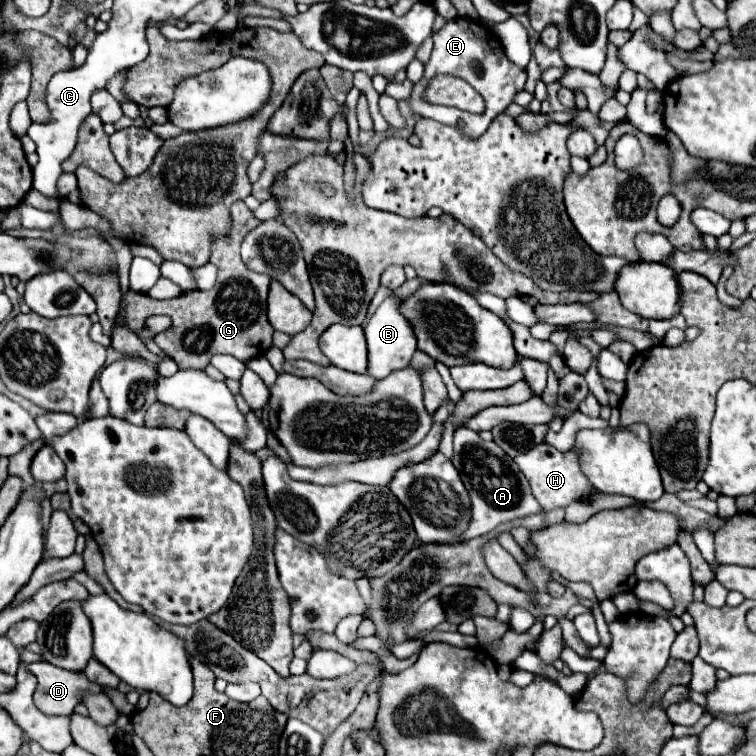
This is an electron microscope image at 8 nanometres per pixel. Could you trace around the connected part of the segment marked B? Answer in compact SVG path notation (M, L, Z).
M390 294L376 310L376 314L370 318L370 322L364 328L366 340L368 340L368 374L382 380L394 370L402 370L410 366L410 360L416 352L416 336L410 320L400 312L404 298Z

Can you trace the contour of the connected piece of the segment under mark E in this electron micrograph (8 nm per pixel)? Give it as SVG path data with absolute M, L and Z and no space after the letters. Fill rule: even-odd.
M454 18L450 20L440 32L436 32L434 36L434 50L430 56L430 62L425 64L424 75L418 84L414 84L412 96L410 96L410 104L412 110L424 118L434 118L442 124L450 124L454 126L460 118L466 122L466 134L468 136L480 136L488 124L502 114L516 98L518 92L524 90L524 82L526 82L526 70L512 64L504 50L500 40L494 36L494 32L486 30L484 24L480 24L478 20L466 20L466 18ZM438 74L446 74L446 76L454 76L466 80L476 92L480 92L480 96L486 102L486 110L482 114L472 114L472 112L462 112L458 108L448 108L448 106L438 106L438 104L428 104L423 98L426 87L429 82Z

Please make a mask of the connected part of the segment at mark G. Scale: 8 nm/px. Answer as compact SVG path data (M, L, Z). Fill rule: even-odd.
M240 200L230 208L232 214L232 232L226 238L216 240L210 262L218 266L218 282L214 288L202 292L192 290L184 292L172 300L154 300L148 294L130 290L126 294L126 314L124 322L136 332L144 326L144 320L150 314L166 314L172 318L172 326L160 334L156 334L156 344L164 354L168 354L180 370L194 368L204 370L210 364L214 354L236 354L238 360L248 362L252 358L264 356L272 346L274 328L266 318L266 296L270 286L270 276L256 274L248 270L240 260L240 242L242 238L254 230L260 220L254 212Z

